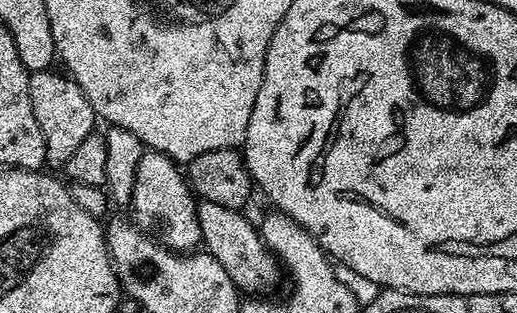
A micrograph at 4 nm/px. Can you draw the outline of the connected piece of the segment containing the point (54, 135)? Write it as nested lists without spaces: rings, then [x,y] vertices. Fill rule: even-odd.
[[[51,68],[49,70],[35,70],[30,74],[30,99],[36,120],[46,137],[46,161],[51,167],[54,165],[62,168],[72,156],[72,152],[76,152],[76,148],[80,148],[80,144],[84,144],[84,140],[88,140],[88,136],[95,133],[96,111],[78,83],[65,73],[62,73],[63,75],[57,74],[56,71],[57,69]]]

